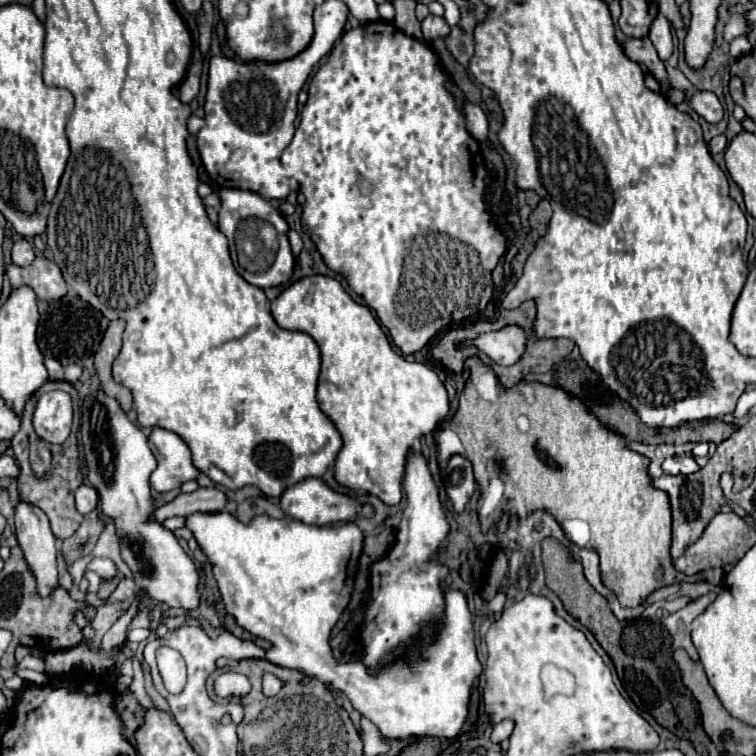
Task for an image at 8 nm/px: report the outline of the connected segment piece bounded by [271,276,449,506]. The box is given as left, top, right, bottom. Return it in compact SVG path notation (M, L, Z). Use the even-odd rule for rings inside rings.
M309 276L295 282L271 302L271 314L281 328L305 332L321 348L321 376L317 386L319 408L333 420L335 426L339 426L339 432L343 434L343 448L335 460L335 480L357 494L373 494L389 506L399 504L409 452L419 438L435 430L449 412L447 392L437 374L425 364L407 362L393 352L371 310L351 300L343 286L329 276Z

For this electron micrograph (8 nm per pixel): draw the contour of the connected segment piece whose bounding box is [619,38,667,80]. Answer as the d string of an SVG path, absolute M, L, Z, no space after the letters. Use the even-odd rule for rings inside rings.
M639 38L639 40L625 40L619 42L619 46L623 48L625 56L645 68L649 68L649 72L657 78L657 80L667 80L667 72L665 66L661 64L661 60L657 58L657 52L651 44L649 38Z

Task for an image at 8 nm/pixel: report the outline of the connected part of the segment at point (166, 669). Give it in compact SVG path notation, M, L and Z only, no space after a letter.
M162 646L156 652L156 660L167 692L179 694L187 682L185 660L181 654L168 646Z

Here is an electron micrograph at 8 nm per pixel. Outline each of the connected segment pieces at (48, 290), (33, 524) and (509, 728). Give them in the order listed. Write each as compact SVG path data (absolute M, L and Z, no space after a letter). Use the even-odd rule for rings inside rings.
M41 256L35 258L33 264L29 264L27 268L19 268L11 264L7 268L7 276L11 280L13 290L21 286L29 286L37 294L37 300L43 300L43 302L55 302L67 296L69 292L59 266Z
M25 502L19 504L19 508L15 510L15 528L17 528L17 540L19 546L25 554L25 562L29 564L29 570L35 576L37 582L37 594L41 598L47 598L59 582L59 570L57 570L57 540L53 538L53 532L49 528L49 520L45 518L45 514L41 514L41 510L37 510L37 506L25 506Z
M501 720L495 728L493 728L493 742L503 742L505 738L509 738L511 736L511 732L513 732L513 720Z

